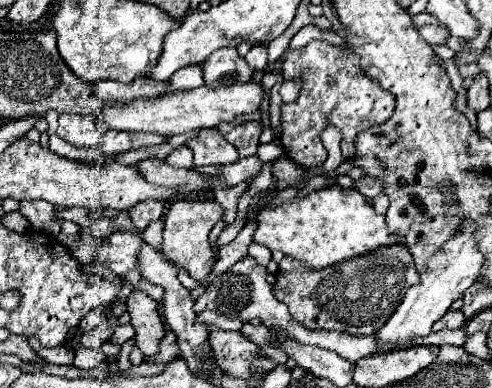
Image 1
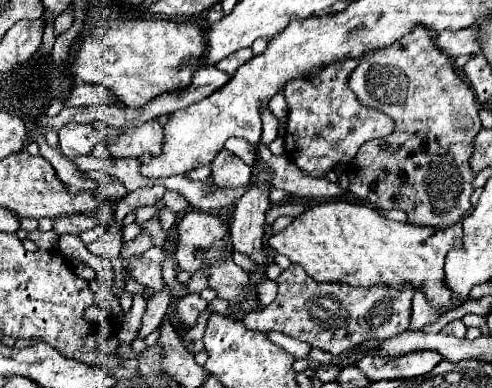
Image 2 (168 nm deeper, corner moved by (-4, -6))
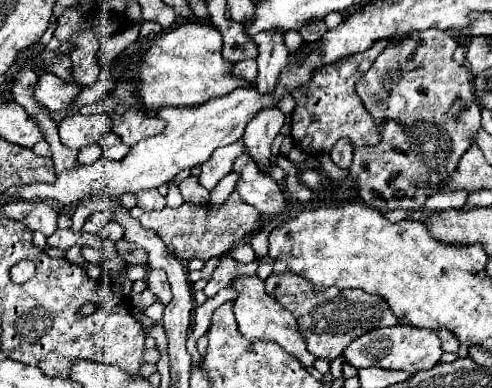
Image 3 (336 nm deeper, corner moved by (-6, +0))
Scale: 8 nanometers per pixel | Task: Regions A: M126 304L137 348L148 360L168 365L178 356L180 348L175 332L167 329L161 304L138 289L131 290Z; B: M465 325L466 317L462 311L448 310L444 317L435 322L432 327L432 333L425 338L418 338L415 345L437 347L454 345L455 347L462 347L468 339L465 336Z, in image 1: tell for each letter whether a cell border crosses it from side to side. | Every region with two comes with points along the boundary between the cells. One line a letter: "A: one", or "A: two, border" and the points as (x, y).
A: two, border (167, 329), (159, 341), (157, 351), (150, 360)
B: two, border (463, 328), (442, 328), (432, 332)

